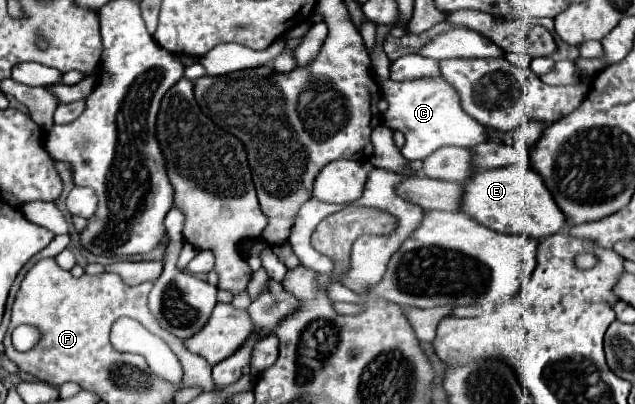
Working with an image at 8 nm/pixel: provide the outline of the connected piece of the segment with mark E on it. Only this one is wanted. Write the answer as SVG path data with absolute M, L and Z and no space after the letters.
M508 165L500 169L480 169L464 185L462 213L480 225L500 233L522 233L534 239L558 233L568 225L568 217L546 189L542 177L530 165Z

